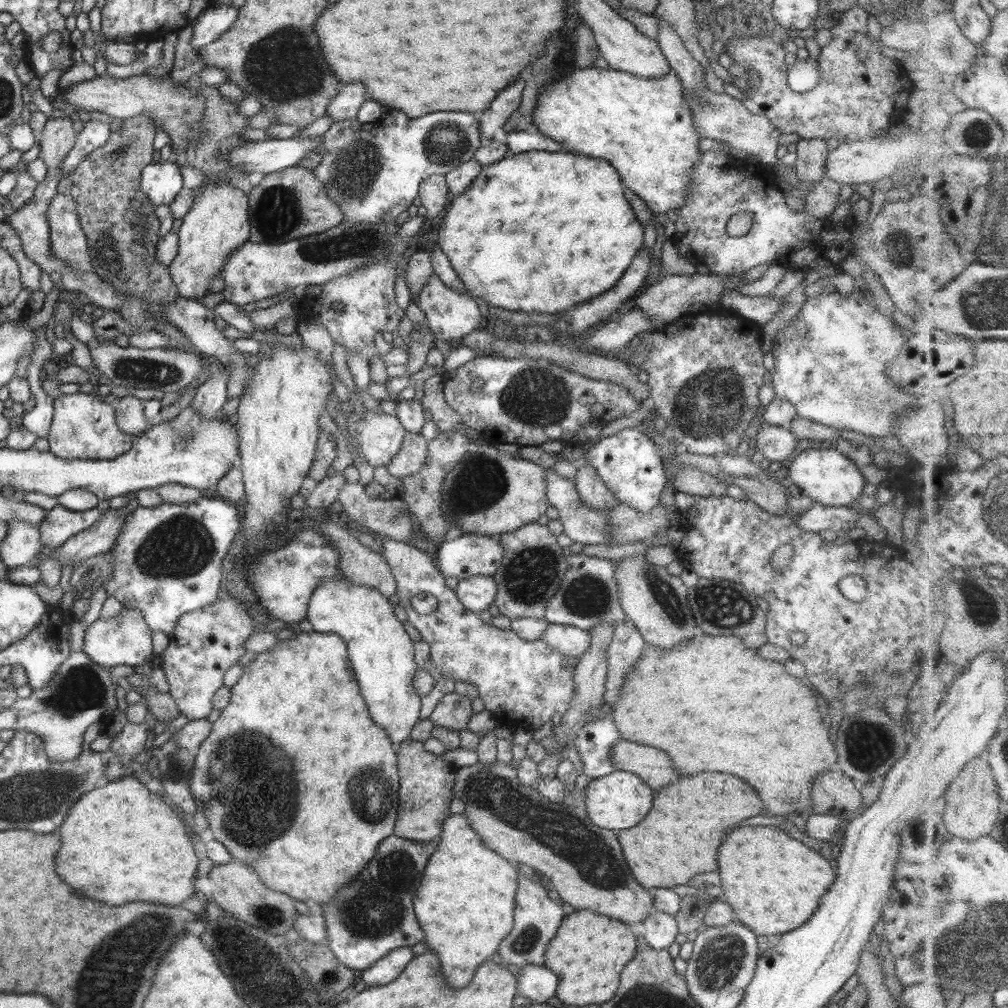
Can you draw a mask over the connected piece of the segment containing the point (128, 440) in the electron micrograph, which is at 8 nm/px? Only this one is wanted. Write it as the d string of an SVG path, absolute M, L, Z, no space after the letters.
M81 392L61 394L57 398L53 398L52 403L53 414L46 440L49 443L49 450L47 452L53 454L55 457L63 460L111 460L117 456L121 456L121 454L124 454L131 448L135 437L120 432L114 419L114 405L105 403L104 399L99 396Z

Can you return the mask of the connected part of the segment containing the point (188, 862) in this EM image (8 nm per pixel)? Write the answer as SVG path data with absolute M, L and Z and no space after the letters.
M135 777L119 779L85 792L68 809L56 831L61 848L55 856L55 872L71 888L109 906L135 900L181 904L194 893L191 880L197 868L185 826Z

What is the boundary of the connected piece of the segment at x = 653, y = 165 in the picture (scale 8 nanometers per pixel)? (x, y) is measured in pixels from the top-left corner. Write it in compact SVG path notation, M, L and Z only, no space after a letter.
M583 67L583 70L571 72L569 78L545 86L537 104L533 125L537 132L558 142L563 152L581 152L591 158L606 160L617 170L623 186L635 192L652 213L665 214L683 206L691 168L702 152L697 149L699 135L693 127L691 112L683 99L682 86L675 72L670 70L663 77L641 78L609 67Z

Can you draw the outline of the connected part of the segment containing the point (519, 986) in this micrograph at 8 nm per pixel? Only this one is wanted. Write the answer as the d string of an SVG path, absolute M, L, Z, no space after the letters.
M519 966L519 974L515 980L516 993L529 998L531 1003L543 1004L551 996L555 996L557 978L543 966Z

